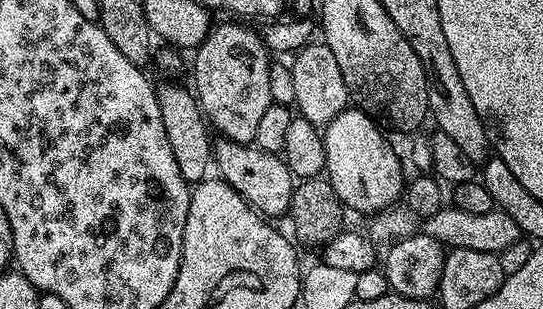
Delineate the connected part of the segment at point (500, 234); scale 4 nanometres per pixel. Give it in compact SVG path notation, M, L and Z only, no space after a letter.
M395 203L380 213L369 218L368 236L375 243L393 243L410 237L413 233L424 232L432 239L439 241L443 247L450 249L467 249L468 251L484 251L495 255L502 254L506 248L523 240L520 227L509 215L504 215L497 207L488 211L488 215L472 215L469 211L460 211L453 207L443 207L434 215L428 215L420 224L420 218L408 209L405 204Z

